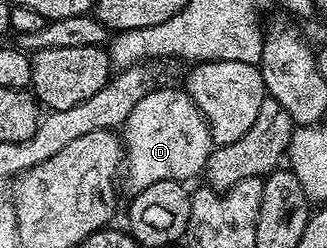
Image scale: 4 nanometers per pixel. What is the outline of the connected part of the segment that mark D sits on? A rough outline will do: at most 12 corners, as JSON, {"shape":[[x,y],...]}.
{"shape":[[182,87],[151,89],[121,126],[134,191],[189,182],[215,148]]}

